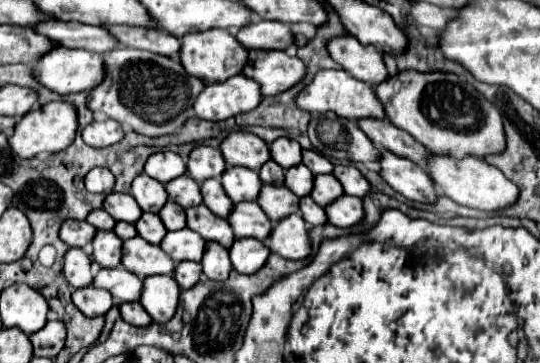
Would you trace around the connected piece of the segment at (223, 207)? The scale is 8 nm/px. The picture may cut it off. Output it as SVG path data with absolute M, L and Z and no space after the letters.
M219 177L217 179L209 179L201 185L201 193L203 193L203 203L219 217L229 217L229 213L233 211L233 201L227 197L225 189L221 187Z

